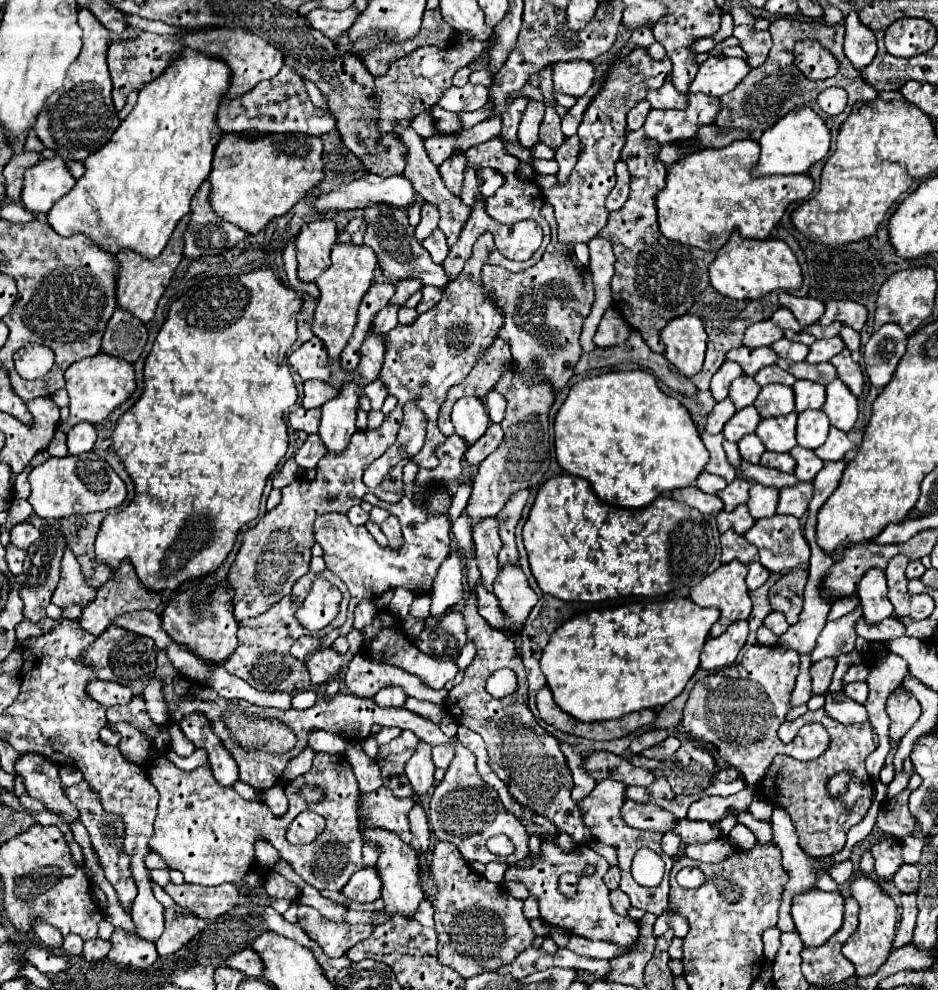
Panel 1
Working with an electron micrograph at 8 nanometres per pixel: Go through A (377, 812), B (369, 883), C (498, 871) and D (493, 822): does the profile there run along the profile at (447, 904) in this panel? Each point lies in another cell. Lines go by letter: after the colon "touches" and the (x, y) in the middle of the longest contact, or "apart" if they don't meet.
A: apart
B: apart
C: touches (490, 881)
D: touches (455, 847)

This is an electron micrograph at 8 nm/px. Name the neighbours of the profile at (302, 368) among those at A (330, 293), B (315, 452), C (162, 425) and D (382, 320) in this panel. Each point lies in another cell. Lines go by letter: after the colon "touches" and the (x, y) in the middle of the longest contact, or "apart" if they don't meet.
A: touches (323, 345)
B: apart
C: touches (286, 361)
D: apart

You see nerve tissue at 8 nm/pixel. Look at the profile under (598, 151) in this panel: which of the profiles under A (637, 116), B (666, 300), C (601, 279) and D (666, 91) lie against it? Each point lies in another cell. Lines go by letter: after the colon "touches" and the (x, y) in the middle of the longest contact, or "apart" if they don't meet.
A: touches (629, 110)
B: touches (623, 146)
C: touches (591, 238)
D: touches (656, 88)

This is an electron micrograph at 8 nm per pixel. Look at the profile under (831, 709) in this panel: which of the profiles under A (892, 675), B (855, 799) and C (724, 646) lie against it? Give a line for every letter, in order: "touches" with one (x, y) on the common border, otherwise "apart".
A: touches (867, 712)
B: touches (839, 722)
C: apart

